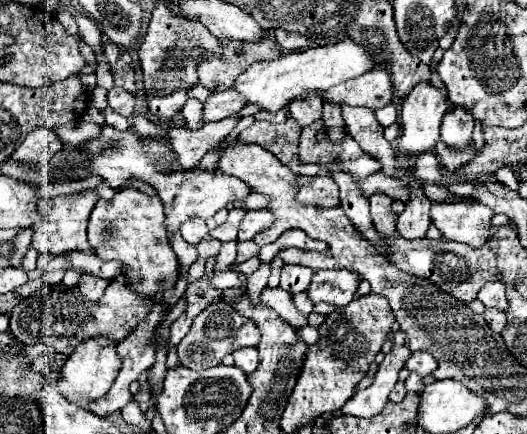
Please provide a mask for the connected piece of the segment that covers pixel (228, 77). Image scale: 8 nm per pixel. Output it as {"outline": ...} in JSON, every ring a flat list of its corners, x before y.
{"outline":[[264,37,258,43,248,41,222,41,224,51,220,55,208,55,198,65,200,83,208,91,226,91,234,79,256,61,272,61,280,57,280,47,274,39]]}

